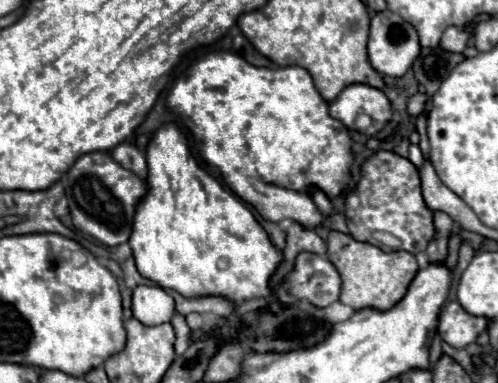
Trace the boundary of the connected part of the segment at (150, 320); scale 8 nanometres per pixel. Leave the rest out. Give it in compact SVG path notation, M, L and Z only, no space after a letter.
M138 286L132 292L132 312L146 326L170 322L174 314L174 298L160 286Z

